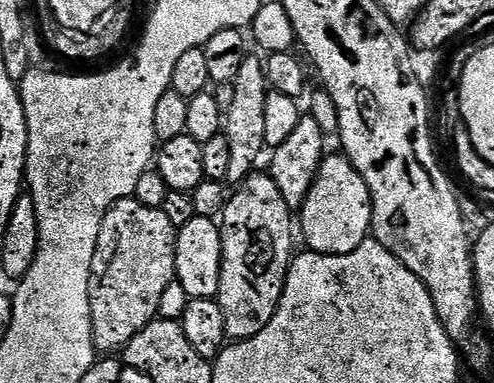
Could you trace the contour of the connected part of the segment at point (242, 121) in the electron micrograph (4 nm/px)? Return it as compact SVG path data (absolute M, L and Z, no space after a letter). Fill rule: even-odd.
M253 53L246 54L245 60L239 66L239 73L233 79L235 101L229 111L224 112L223 140L229 146L229 164L225 171L229 174L230 184L243 182L248 175L254 174L261 154L267 151L265 145L265 125L263 113L267 110L267 97L270 93L269 78L265 76L265 63L257 60Z

